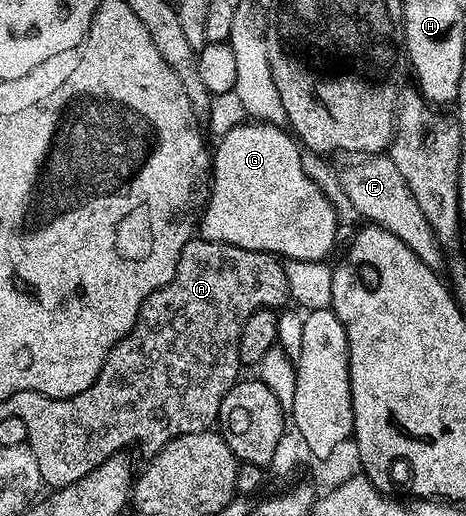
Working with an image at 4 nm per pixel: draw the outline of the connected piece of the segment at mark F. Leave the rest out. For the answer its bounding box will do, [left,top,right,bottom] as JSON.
[338,155,443,270]

